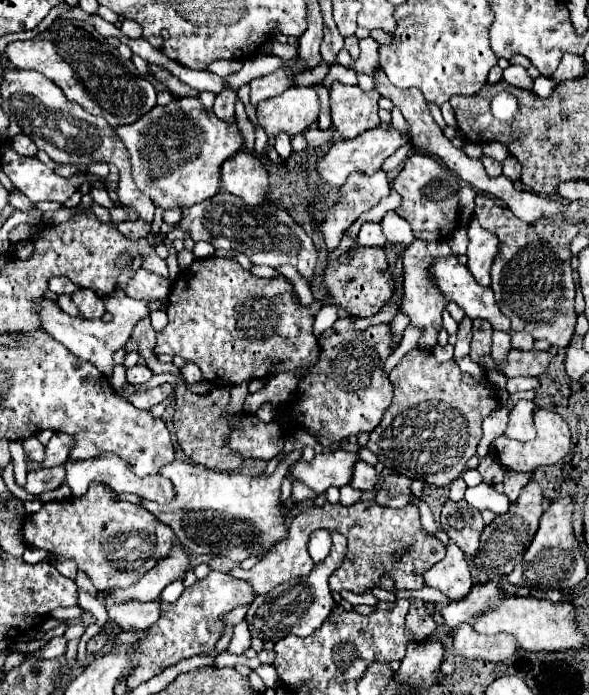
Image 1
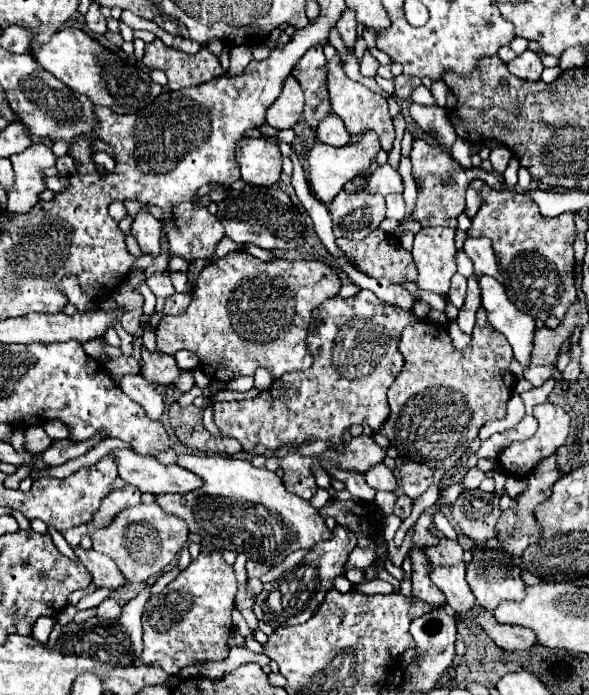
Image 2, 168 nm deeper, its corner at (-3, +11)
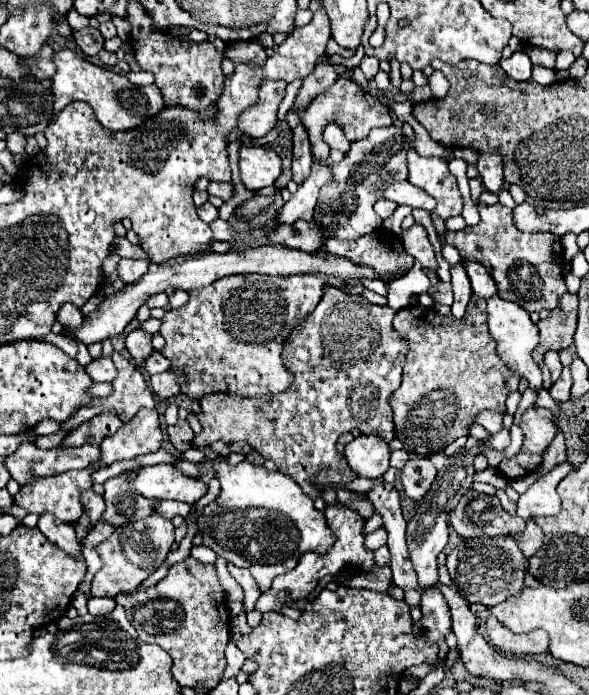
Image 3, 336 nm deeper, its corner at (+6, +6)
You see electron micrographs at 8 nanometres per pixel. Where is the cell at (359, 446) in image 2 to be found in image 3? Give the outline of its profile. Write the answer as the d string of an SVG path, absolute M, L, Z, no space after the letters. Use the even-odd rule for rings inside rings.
M361 435L345 447L349 467L367 479L381 477L389 467L389 445L377 435Z

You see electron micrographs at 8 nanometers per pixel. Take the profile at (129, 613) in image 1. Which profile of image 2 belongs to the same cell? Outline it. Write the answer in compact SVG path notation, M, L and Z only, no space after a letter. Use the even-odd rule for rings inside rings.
M80 546L74 548L74 552L80 558L80 562L92 572L92 576L94 576L92 582L96 582L98 588L106 586L112 590L120 590L122 586L126 586L118 568L114 566L114 562L108 556L100 554L96 550L82 550Z

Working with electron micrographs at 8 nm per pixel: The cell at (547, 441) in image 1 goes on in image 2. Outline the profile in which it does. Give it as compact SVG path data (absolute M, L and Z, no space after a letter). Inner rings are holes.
M550 402L534 406L534 416L538 420L538 432L522 442L512 444L500 454L502 468L516 478L526 478L540 460L552 456L568 438L570 416Z

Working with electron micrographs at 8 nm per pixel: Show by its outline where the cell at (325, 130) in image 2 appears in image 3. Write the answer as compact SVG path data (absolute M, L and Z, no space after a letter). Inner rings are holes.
M329 123L329 125L325 127L325 131L323 131L323 141L325 141L331 149L339 149L341 153L347 153L347 149L349 149L349 141L345 139L341 127L335 125L335 123Z

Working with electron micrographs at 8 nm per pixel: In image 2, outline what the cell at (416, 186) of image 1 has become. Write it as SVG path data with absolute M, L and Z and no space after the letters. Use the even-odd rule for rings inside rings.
M414 140L412 142L412 176L420 184L418 202L414 208L412 218L418 220L422 226L448 226L456 228L458 214L466 208L466 190L470 186L470 174L466 168L462 168L448 152L442 148L436 148L428 144L426 140Z

